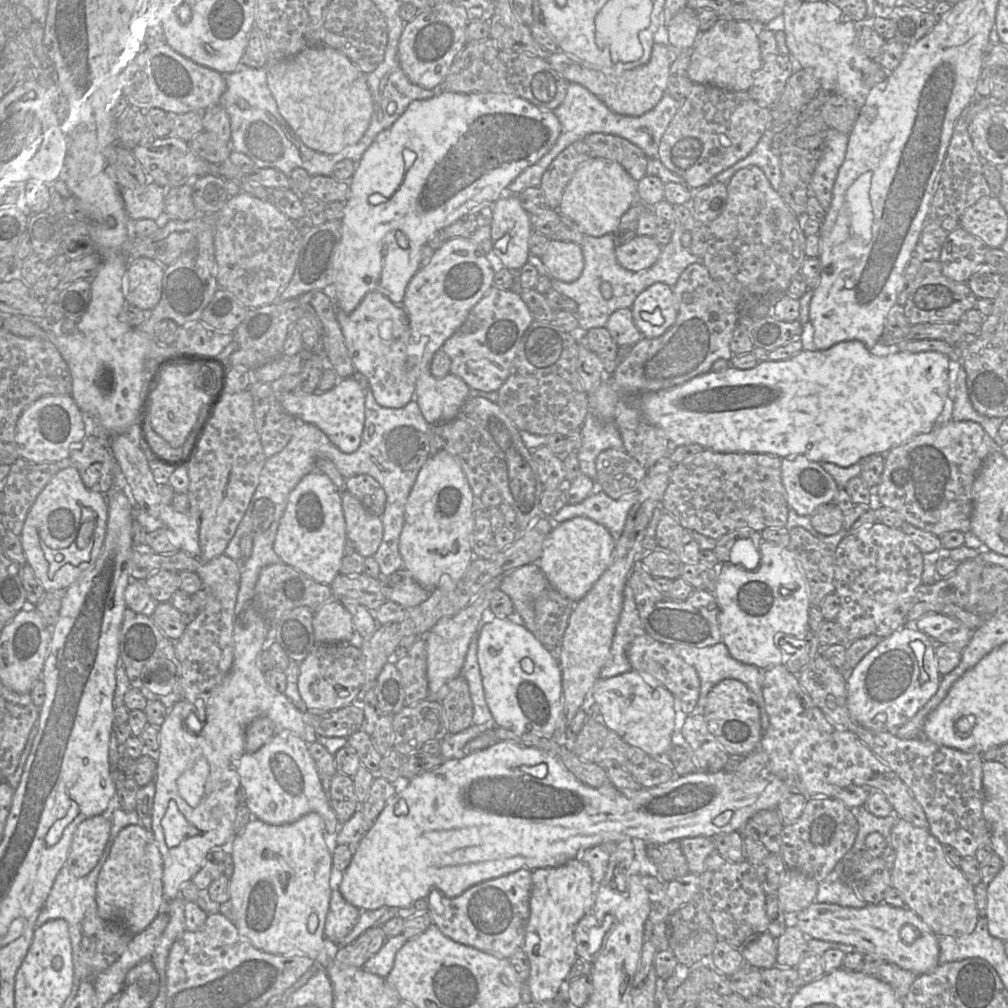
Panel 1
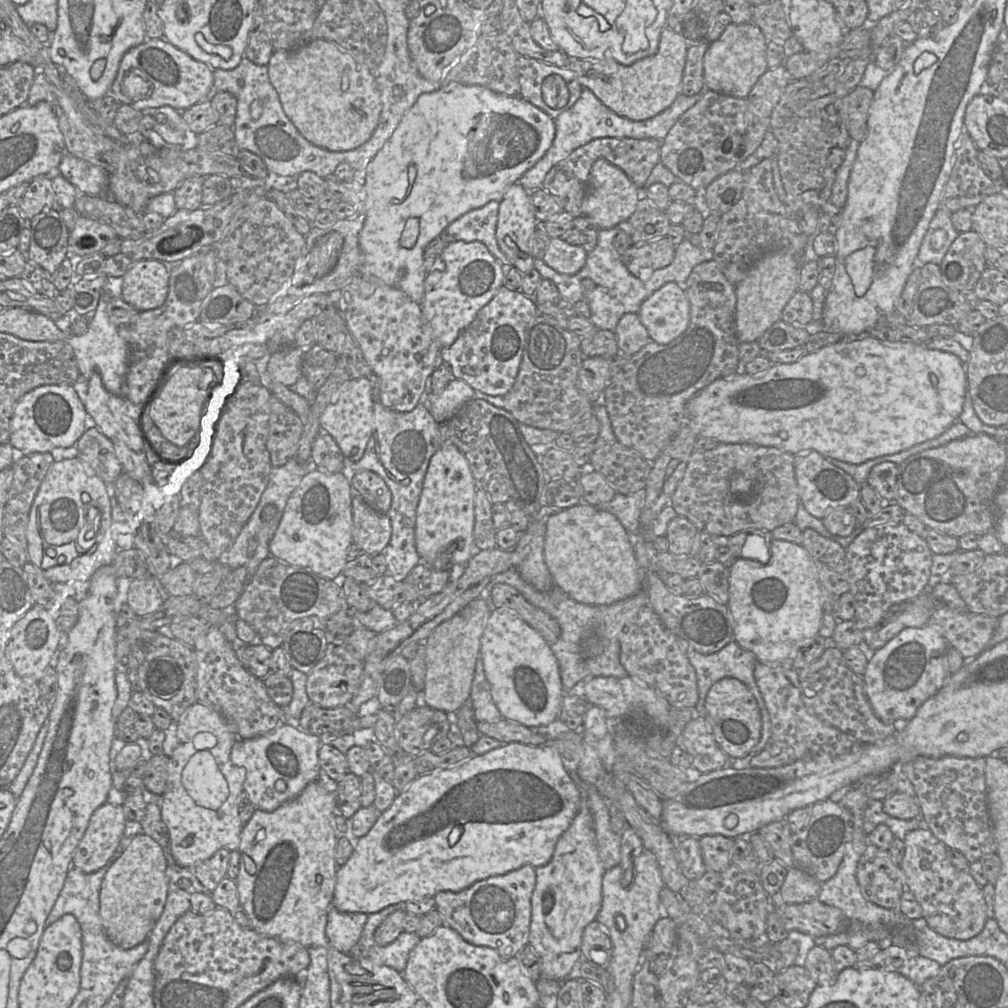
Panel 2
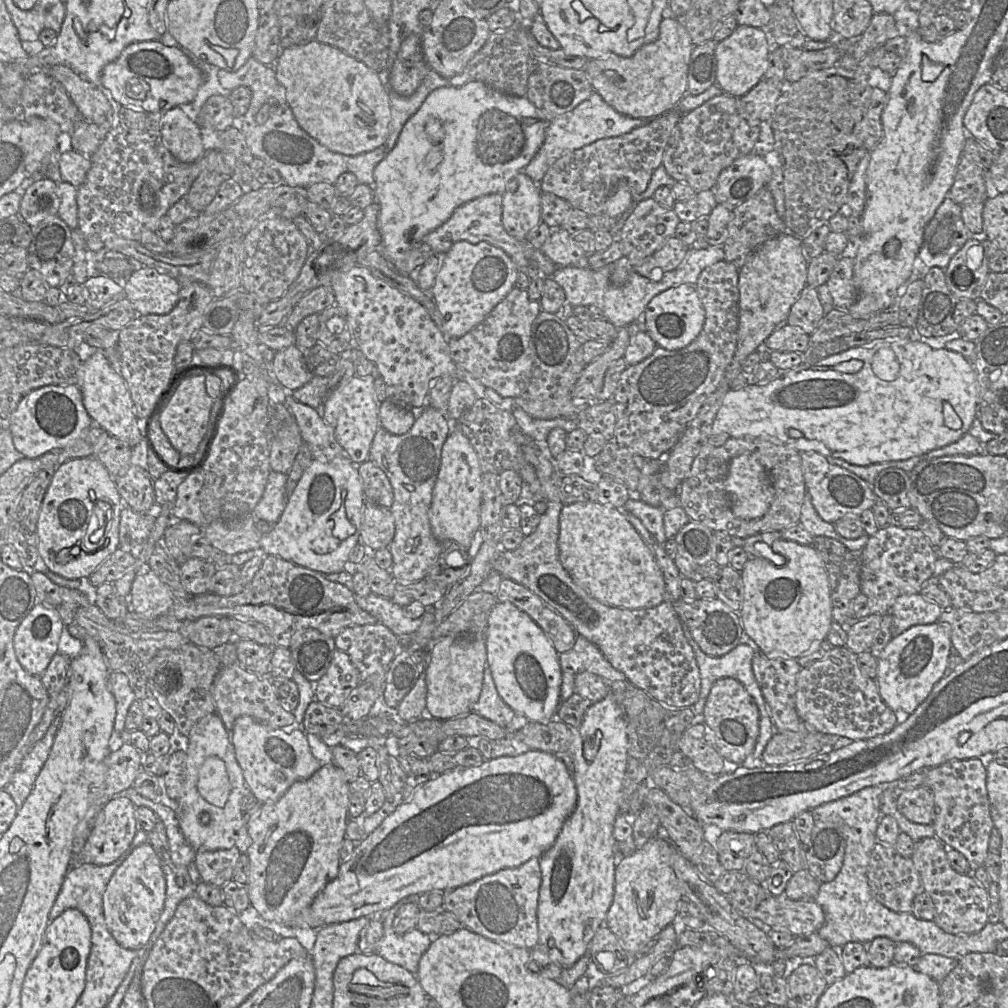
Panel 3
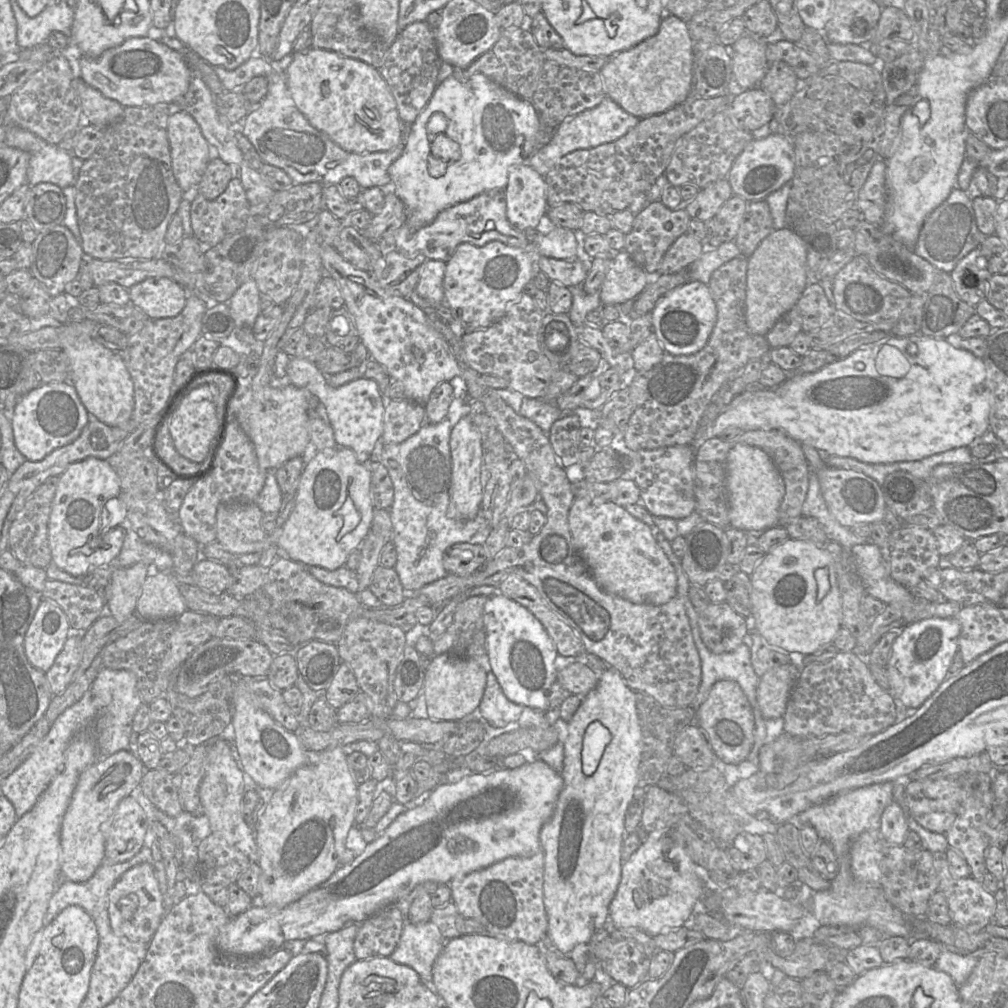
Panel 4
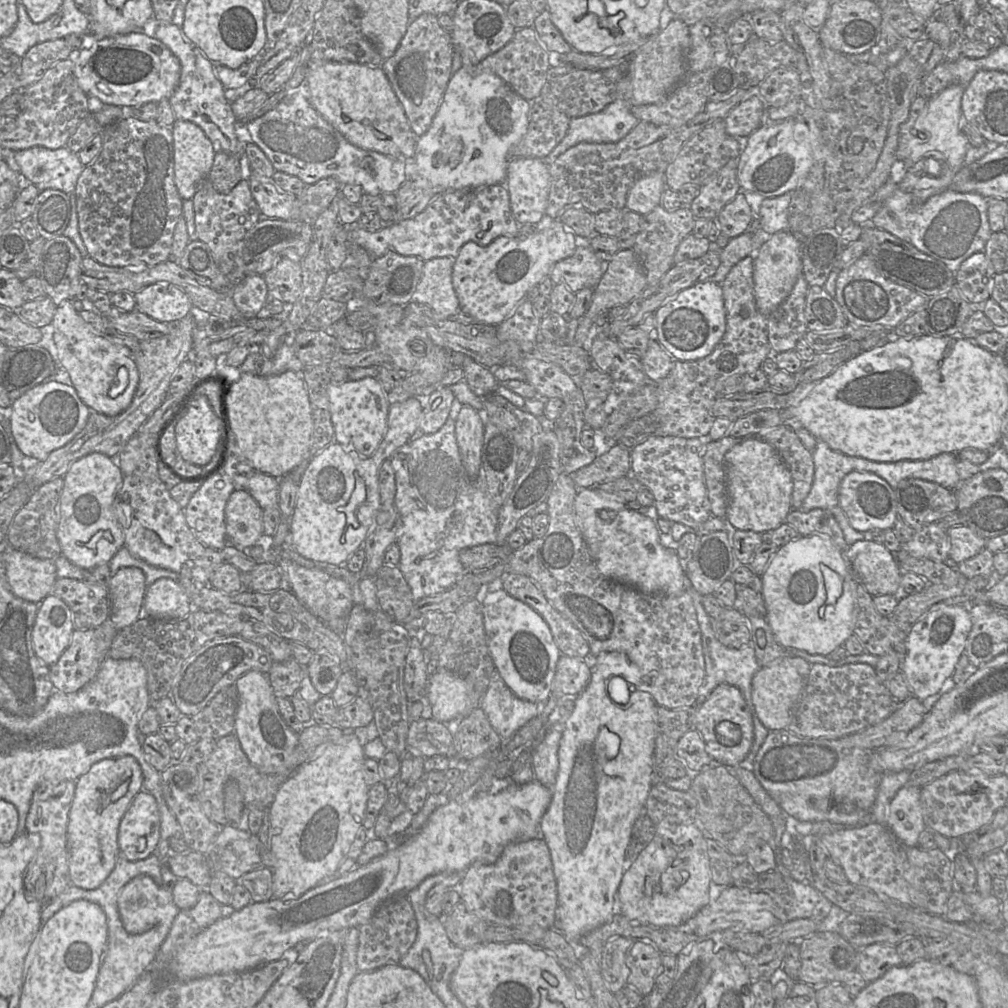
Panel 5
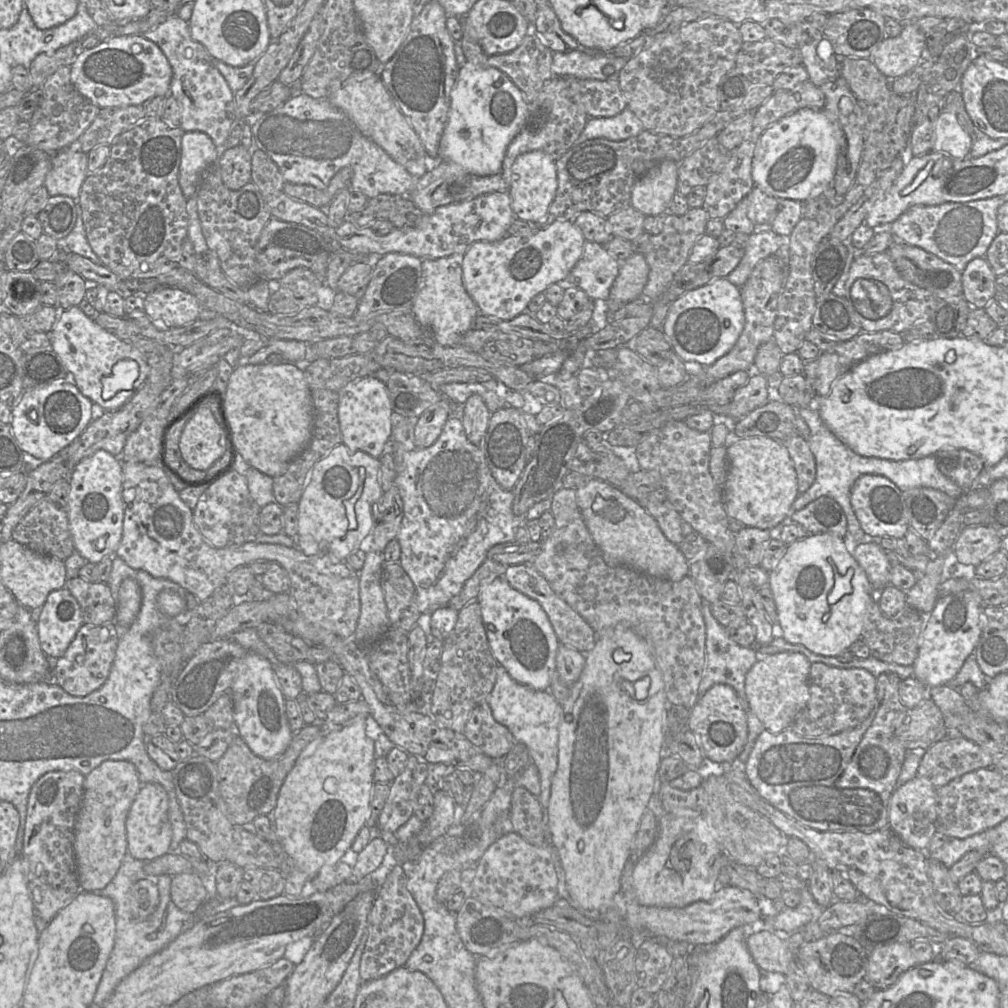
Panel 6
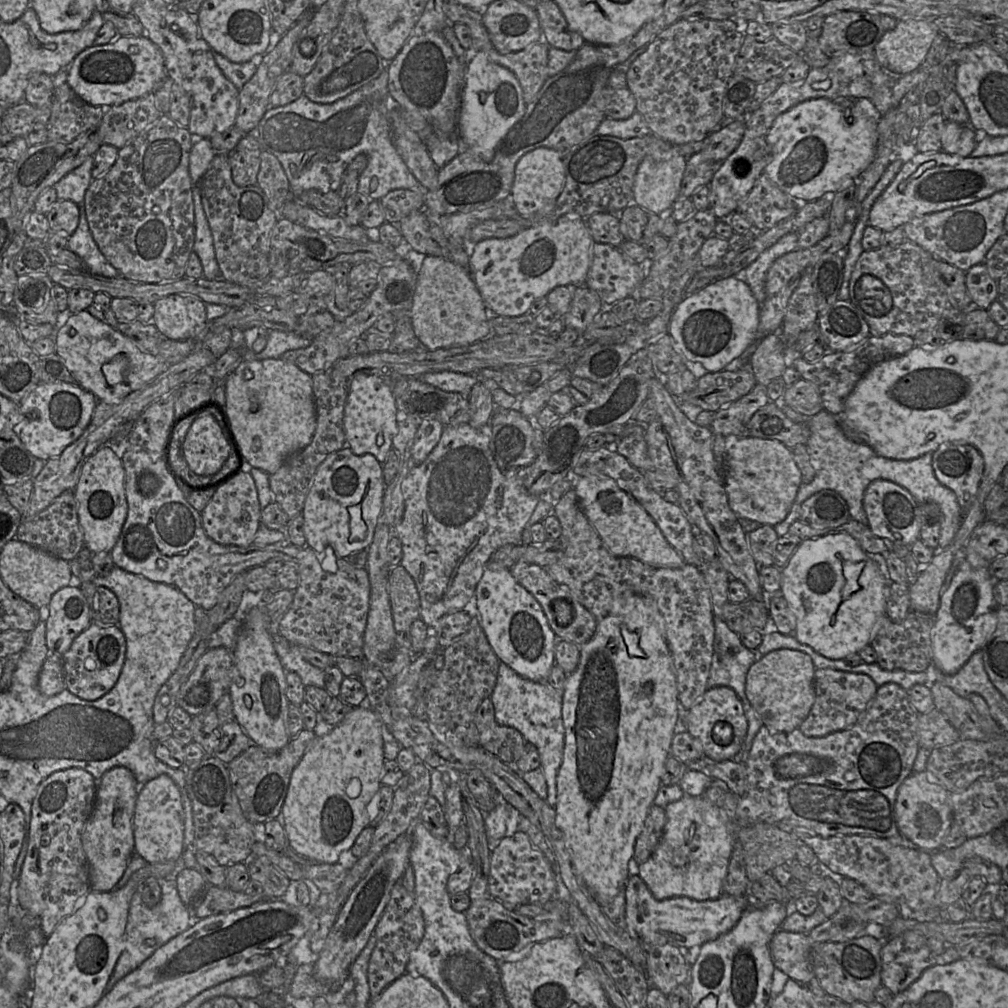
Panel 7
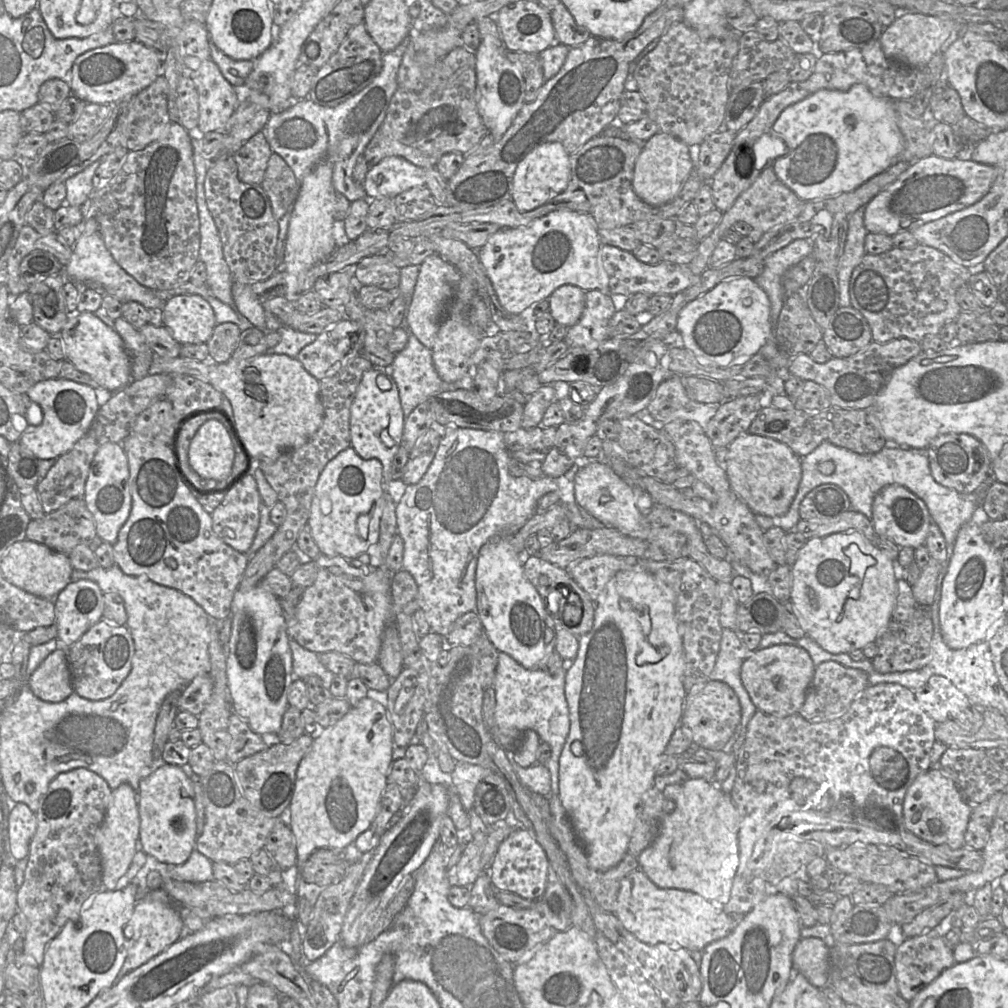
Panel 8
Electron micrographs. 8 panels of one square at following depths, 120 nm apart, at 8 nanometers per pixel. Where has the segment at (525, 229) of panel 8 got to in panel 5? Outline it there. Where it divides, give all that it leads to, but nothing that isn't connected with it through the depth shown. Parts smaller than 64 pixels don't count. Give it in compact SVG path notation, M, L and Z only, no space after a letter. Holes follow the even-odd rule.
M553 220L527 238L499 236L487 246L466 242L453 263L452 285L460 310L479 324L498 325L526 299L526 293L538 285L555 263L576 250L576 236L559 220Z

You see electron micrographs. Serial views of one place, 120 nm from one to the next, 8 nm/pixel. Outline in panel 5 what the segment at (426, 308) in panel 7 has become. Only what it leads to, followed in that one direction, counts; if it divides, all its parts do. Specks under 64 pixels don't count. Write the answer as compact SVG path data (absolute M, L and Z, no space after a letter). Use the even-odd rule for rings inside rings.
M442 257L425 261L411 299L414 303L428 306L441 319L449 319L461 311L452 285L454 260Z

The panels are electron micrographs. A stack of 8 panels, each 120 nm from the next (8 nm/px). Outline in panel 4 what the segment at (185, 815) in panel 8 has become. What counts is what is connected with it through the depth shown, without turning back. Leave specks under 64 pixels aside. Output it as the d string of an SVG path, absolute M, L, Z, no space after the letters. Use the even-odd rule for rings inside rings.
M133 796L123 798L114 814L101 825L105 836L104 864L122 863L133 858L144 846L150 822Z

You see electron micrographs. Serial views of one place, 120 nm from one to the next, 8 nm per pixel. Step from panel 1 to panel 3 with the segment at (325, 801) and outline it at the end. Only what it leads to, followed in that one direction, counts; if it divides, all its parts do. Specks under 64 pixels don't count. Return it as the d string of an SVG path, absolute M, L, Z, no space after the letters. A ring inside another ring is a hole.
M240 716L229 732L245 784L262 804L278 801L295 782L310 778L322 767L299 729L270 727L250 716Z

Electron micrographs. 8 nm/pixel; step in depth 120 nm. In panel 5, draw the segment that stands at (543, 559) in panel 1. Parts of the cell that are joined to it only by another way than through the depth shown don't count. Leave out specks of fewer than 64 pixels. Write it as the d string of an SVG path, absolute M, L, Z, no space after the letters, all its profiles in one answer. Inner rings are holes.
M597 487L578 489L574 501L575 523L599 572L644 594L675 596L684 591L685 572L677 550L660 543L660 532L651 518L631 509L621 498Z

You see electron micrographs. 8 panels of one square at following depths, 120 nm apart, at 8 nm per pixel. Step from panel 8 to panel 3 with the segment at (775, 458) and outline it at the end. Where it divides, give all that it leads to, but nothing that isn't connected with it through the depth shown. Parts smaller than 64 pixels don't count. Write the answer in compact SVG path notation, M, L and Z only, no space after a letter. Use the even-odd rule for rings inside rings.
M751 454L731 459L726 492L733 514L744 520L762 517L774 498L774 488L763 465Z

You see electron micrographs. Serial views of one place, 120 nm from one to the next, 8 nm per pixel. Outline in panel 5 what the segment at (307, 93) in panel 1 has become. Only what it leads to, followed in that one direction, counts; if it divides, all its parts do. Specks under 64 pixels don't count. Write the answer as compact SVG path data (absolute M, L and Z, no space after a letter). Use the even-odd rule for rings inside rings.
M337 62L312 65L306 84L313 108L352 145L398 160L412 160L417 137L380 67Z

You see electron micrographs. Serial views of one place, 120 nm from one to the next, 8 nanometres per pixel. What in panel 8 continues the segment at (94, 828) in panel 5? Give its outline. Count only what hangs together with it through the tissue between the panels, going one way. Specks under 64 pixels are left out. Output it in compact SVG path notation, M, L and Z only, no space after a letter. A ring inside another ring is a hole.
M122 783L112 790L104 820L94 835L101 860L103 890L115 890L119 879L126 874L134 854L139 849L139 830L137 793L128 783Z

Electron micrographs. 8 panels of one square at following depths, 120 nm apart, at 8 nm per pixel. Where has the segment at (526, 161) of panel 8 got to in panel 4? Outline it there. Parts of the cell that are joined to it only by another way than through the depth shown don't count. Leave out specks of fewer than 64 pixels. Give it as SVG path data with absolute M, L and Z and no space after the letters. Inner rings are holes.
M529 164L511 165L505 187L506 217L516 230L535 228L546 214L546 183Z

